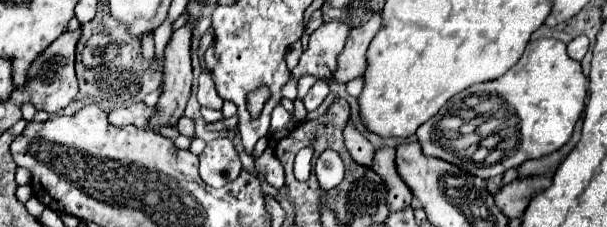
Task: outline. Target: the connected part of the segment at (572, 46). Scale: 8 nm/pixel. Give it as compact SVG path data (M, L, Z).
M577 36L567 44L567 54L575 60L583 60L583 56L587 54L587 48L589 48L589 40L585 36Z

